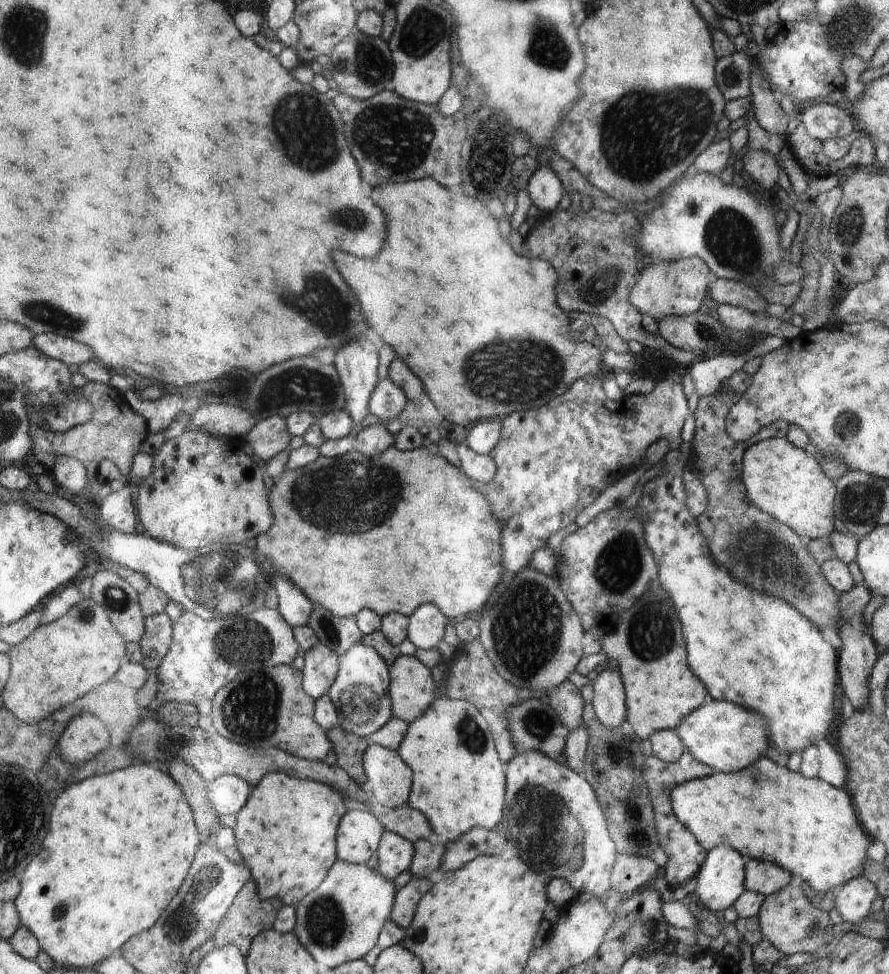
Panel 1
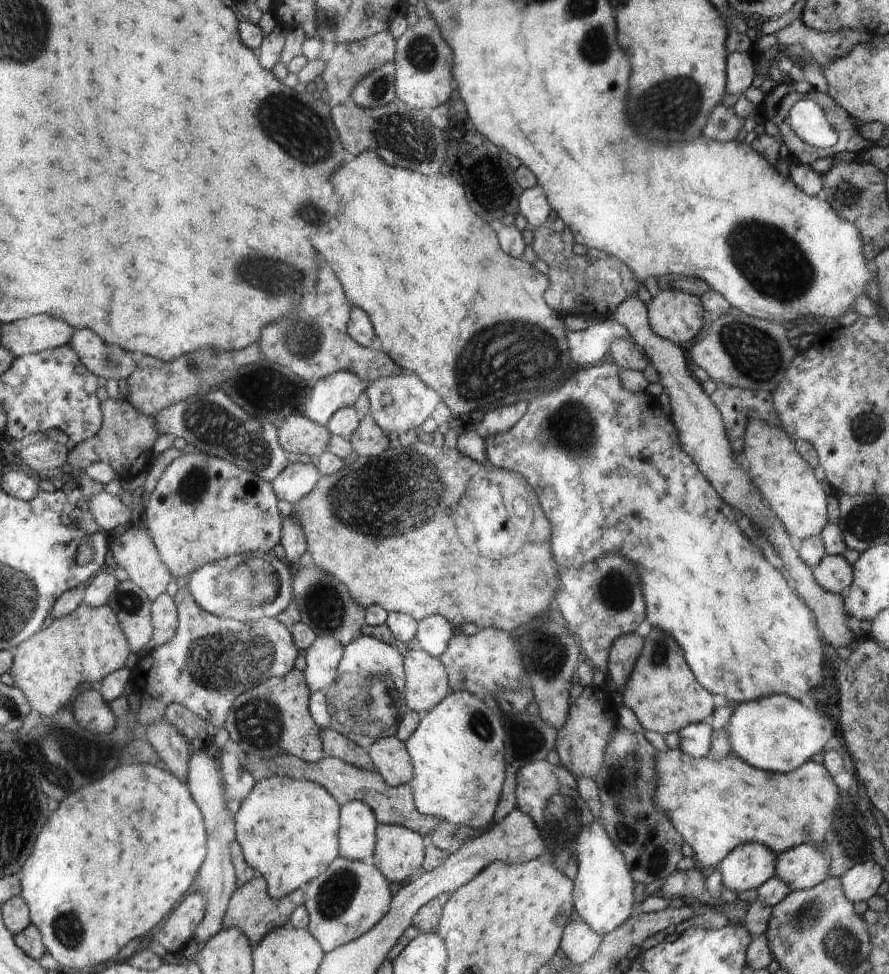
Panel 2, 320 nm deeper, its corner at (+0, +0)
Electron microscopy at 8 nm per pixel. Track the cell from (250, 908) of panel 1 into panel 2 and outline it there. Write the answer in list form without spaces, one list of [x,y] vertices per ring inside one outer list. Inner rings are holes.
[[[259,876],[234,890],[222,922],[223,929],[240,928],[256,947],[270,932],[289,923],[293,913],[305,904],[304,897],[305,892],[301,888],[283,899],[274,899],[269,896],[268,885],[264,878]]]

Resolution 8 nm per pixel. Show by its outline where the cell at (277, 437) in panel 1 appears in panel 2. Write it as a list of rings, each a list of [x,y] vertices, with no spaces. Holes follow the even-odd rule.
[[[293,415],[278,428],[281,446],[286,452],[299,455],[303,460],[327,450],[328,431],[303,415]]]

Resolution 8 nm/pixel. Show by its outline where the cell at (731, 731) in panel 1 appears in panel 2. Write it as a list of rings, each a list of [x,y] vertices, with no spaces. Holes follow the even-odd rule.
[[[768,696],[733,708],[726,732],[732,750],[742,760],[768,772],[786,774],[802,766],[817,752],[823,752],[836,731],[828,716],[822,717],[820,713],[804,708],[798,700]]]

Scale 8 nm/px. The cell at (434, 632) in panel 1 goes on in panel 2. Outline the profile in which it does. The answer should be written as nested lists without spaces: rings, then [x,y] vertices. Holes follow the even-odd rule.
[[[428,616],[426,620],[417,622],[415,644],[432,657],[440,657],[456,631],[448,624],[446,618],[442,618],[442,616]]]

